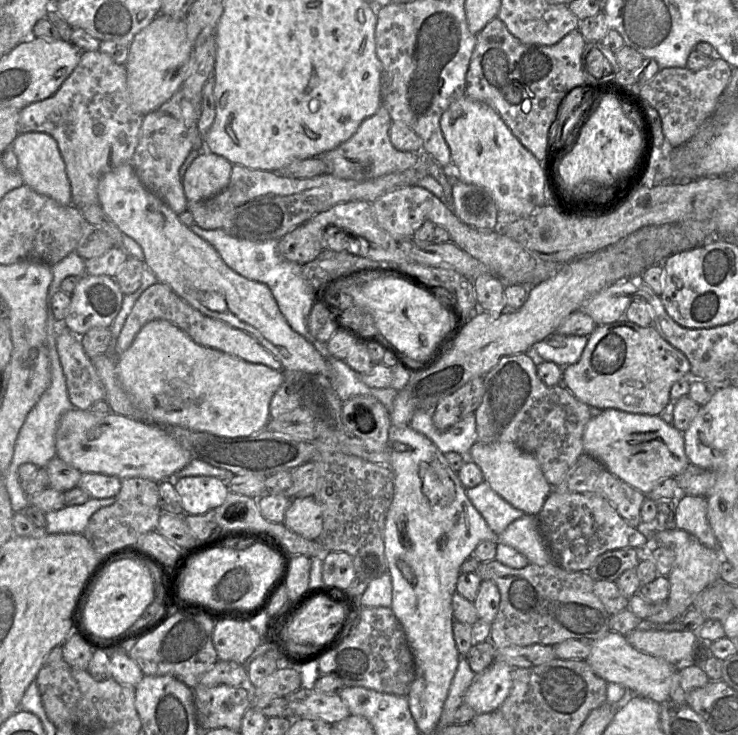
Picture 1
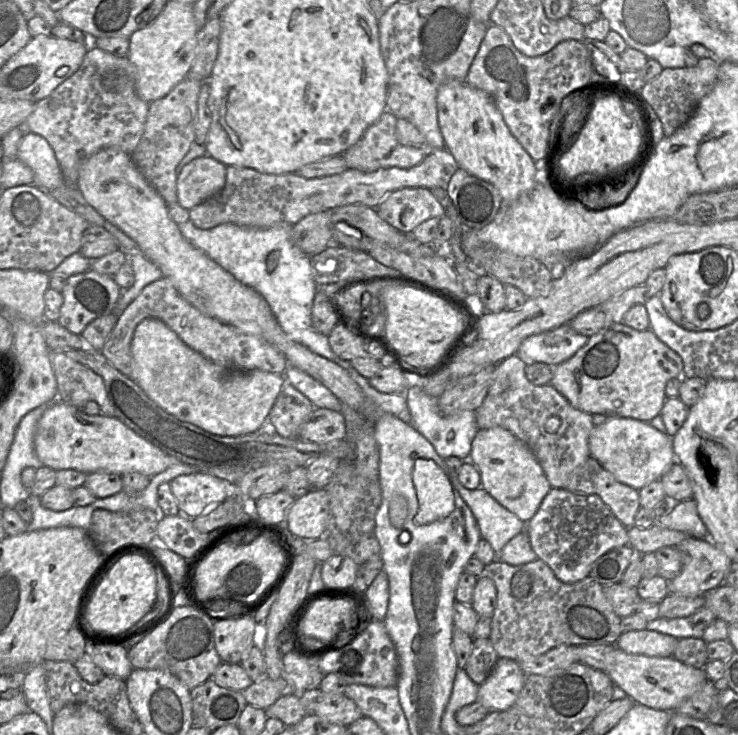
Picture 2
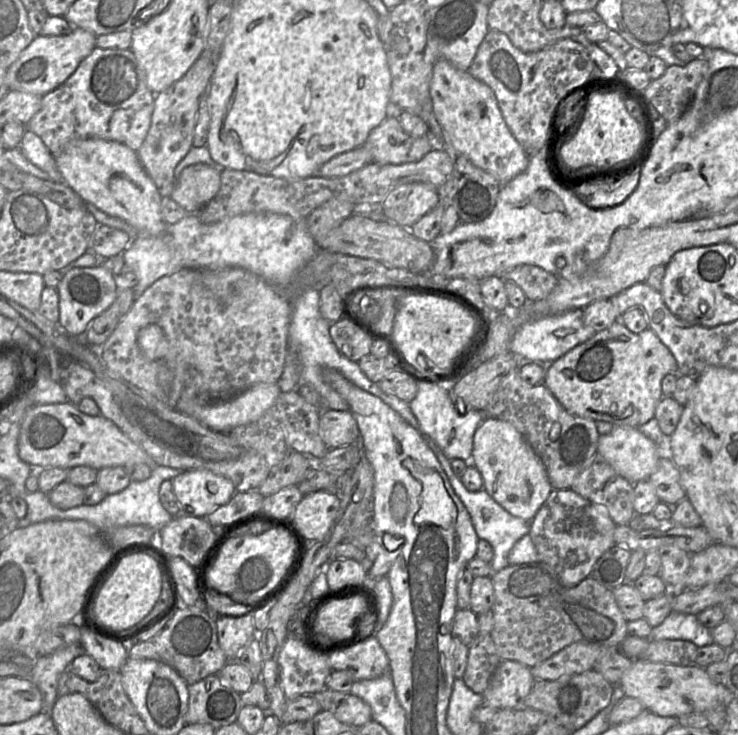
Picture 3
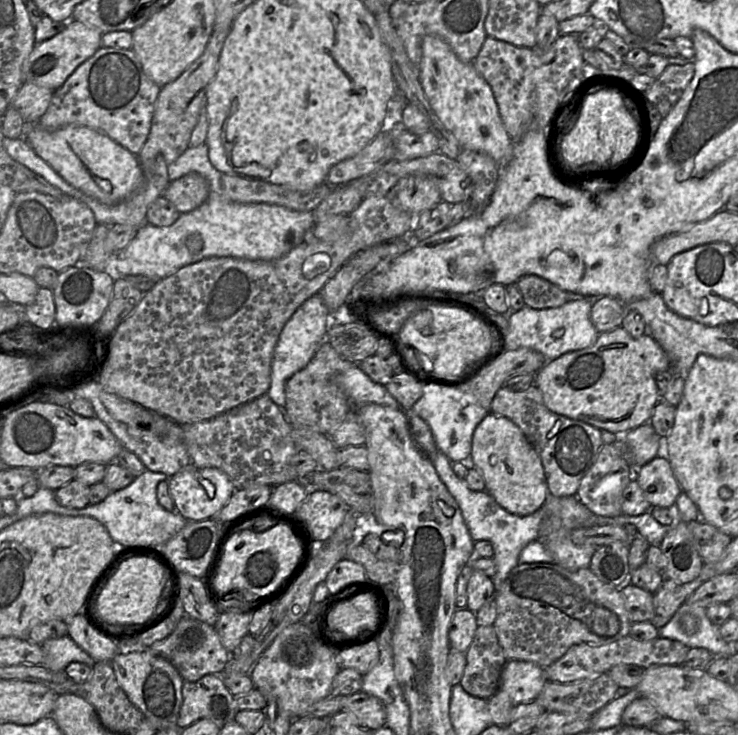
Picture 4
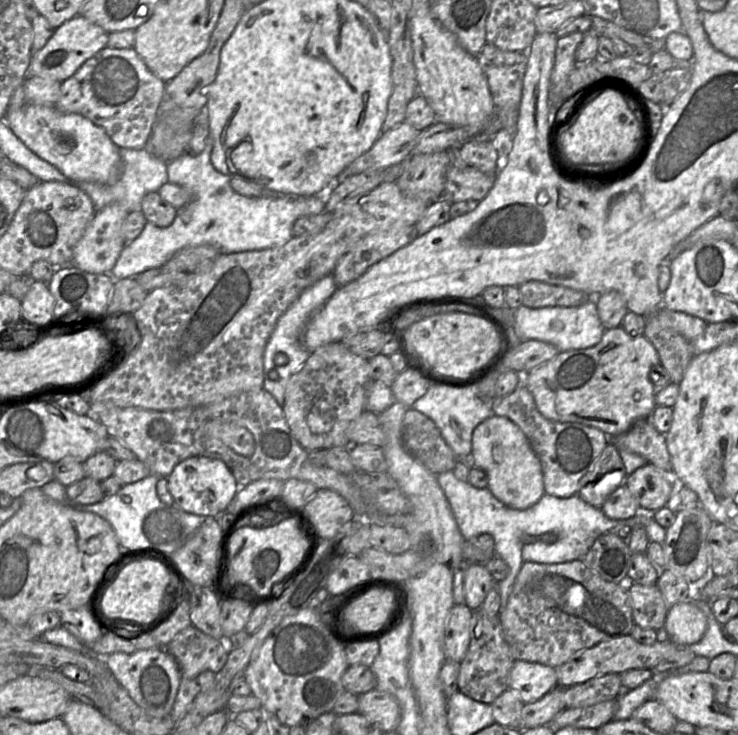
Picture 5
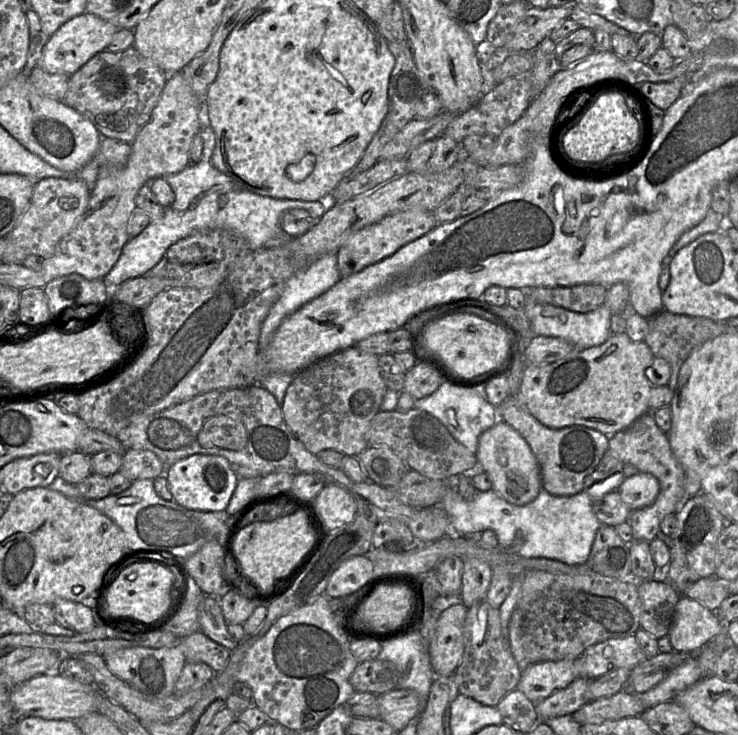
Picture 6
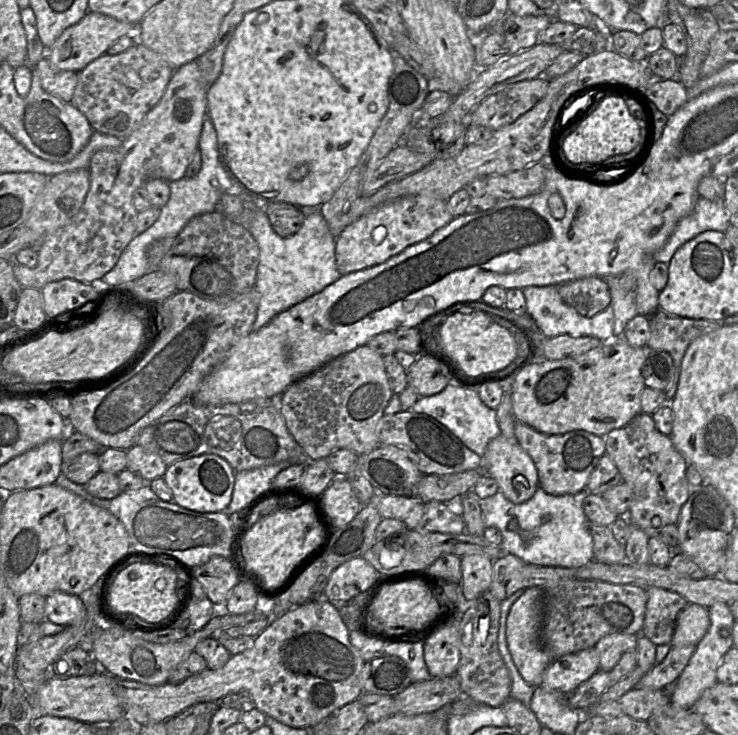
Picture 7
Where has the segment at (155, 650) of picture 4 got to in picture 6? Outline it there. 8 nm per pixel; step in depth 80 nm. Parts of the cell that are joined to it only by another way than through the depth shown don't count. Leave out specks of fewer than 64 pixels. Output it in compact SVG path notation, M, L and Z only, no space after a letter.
M197 631L179 640L179 649L186 662L202 662L219 672L223 670L230 656L230 650Z

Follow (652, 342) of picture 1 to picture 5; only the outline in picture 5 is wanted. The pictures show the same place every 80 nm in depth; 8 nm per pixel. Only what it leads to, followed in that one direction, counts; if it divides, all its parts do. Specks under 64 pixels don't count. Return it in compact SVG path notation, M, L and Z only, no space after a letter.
M621 326L606 330L602 340L587 349L560 352L555 358L523 374L523 383L533 395L539 412L555 422L580 423L595 427L607 436L628 431L638 420L650 418L656 405L657 388L649 378L652 367L660 364L657 350L644 336L632 337Z

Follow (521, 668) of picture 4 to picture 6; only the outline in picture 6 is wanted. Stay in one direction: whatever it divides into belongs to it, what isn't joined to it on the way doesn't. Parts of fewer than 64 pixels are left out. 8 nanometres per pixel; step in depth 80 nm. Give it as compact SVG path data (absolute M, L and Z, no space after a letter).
M574 659L531 663L522 668L516 689L533 703L538 703L577 678L573 664Z

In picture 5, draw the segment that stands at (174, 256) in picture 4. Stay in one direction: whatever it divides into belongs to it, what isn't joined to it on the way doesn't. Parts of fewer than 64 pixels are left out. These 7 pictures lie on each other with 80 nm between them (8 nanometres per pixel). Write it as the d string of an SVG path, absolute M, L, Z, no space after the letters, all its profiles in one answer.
M211 135L198 155L188 151L167 163L168 182L177 184L193 194L193 199L177 209L173 223L165 228L147 222L141 234L125 245L115 266L111 270L118 280L135 277L147 270L158 268L168 262L179 250L186 247L210 245L222 254L264 250L285 245L293 238L294 222L308 215L325 211L325 196L293 197L242 196L230 186L230 176L221 174L212 165L213 149Z

